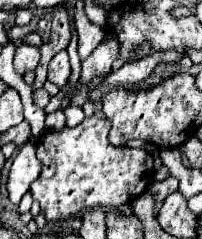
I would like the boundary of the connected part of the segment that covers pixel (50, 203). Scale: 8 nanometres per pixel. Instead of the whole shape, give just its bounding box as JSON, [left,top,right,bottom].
[32,116,154,222]

